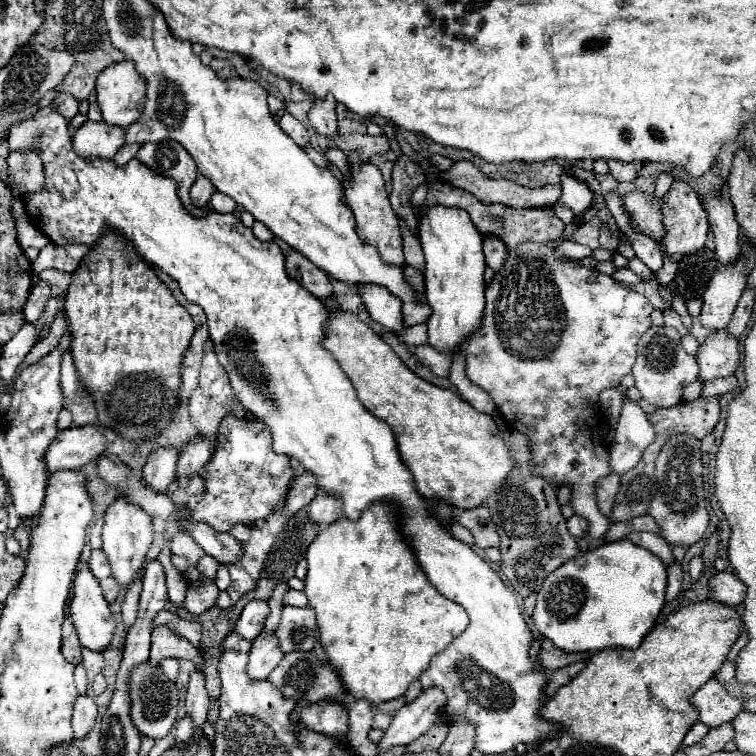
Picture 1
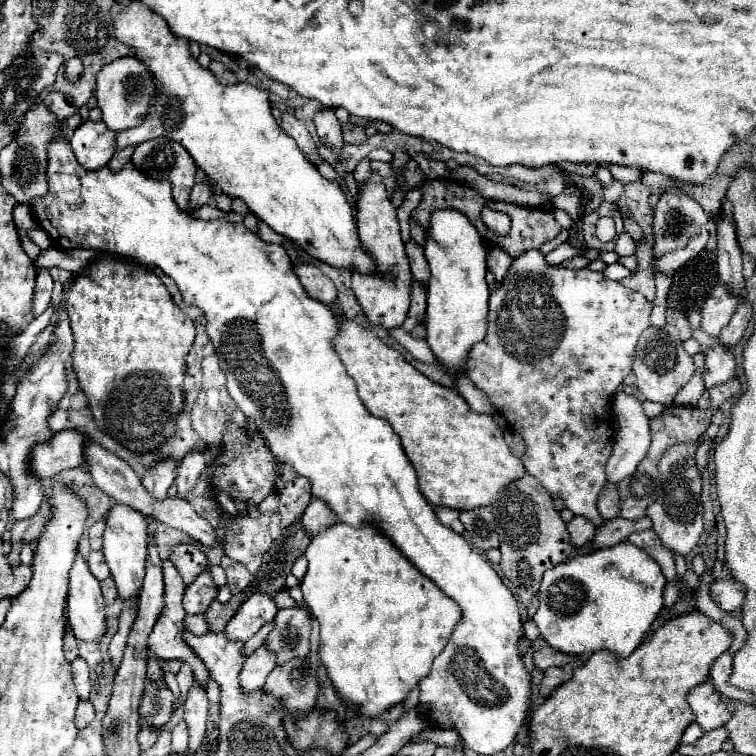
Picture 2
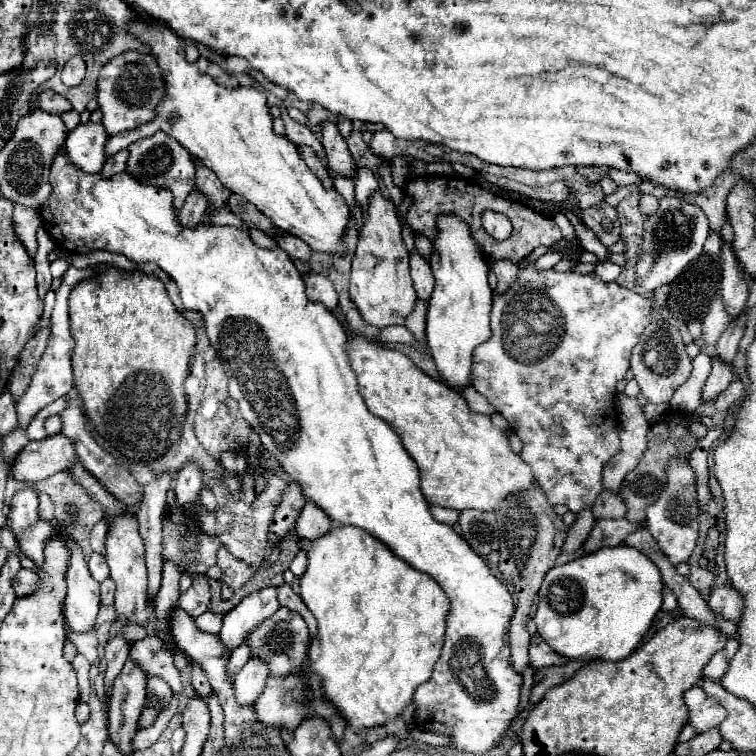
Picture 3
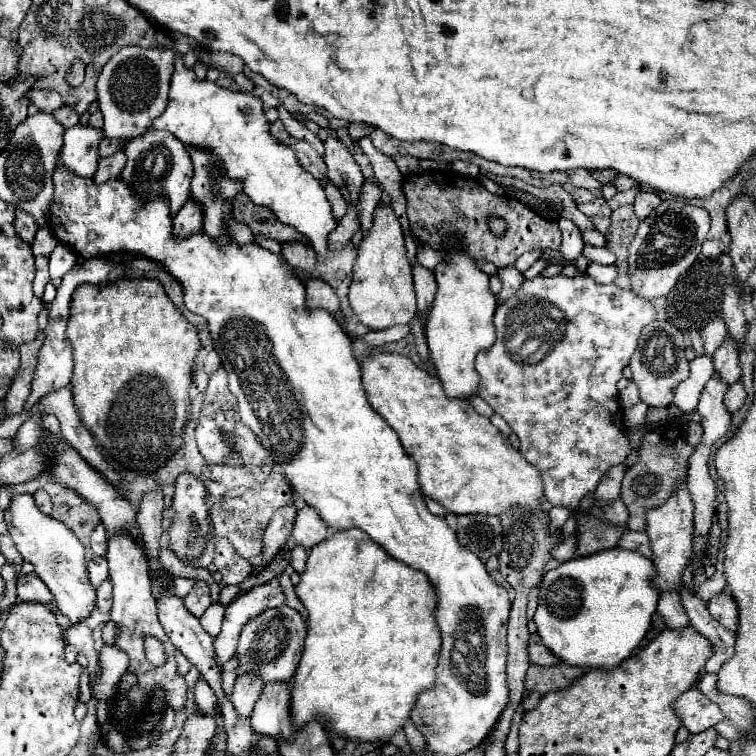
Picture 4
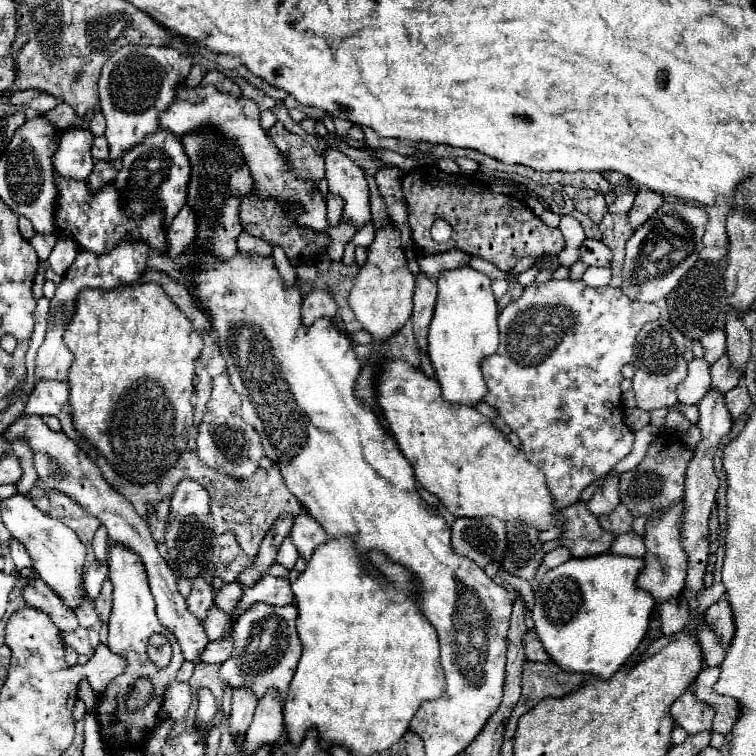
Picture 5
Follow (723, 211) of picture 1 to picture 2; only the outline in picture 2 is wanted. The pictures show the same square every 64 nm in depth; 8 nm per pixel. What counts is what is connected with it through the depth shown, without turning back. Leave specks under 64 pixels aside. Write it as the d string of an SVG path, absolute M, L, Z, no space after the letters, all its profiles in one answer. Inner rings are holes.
M720 212L716 218L718 228L718 246L716 246L716 262L722 282L740 296L744 292L744 278L742 278L742 250L736 240L736 226L734 220Z

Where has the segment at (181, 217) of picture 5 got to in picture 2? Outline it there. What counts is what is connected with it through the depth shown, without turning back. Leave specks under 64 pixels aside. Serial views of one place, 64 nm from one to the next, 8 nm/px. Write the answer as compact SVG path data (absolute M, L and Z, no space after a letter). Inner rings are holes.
M198 182L194 188L192 188L192 194L190 194L190 206L198 208L198 206L204 206L208 204L212 198L212 188L208 182Z

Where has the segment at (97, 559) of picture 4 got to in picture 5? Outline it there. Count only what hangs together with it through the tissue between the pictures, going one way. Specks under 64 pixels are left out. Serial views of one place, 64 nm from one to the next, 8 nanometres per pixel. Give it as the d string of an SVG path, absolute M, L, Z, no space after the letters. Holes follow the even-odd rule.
M94 560L94 564L90 564L90 568L86 570L86 574L84 574L84 590L86 590L88 598L90 598L90 602L94 602L94 598L98 596L100 586L106 580L106 576L108 576L106 562Z

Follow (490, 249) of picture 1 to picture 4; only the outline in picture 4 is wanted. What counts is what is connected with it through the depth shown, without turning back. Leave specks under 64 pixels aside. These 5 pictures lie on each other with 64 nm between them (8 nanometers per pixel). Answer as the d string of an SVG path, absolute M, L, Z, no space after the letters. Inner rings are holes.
M516 266L498 268L498 278L502 280L502 290L500 290L500 294L498 294L498 302L510 298L510 294L516 294L520 282L524 280L522 272L520 272Z

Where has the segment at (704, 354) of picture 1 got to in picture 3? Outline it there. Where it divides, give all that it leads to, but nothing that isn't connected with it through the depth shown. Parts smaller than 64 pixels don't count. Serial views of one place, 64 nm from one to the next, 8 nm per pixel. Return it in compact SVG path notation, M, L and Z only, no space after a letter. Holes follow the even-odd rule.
M712 356L712 372L704 384L702 400L708 402L714 396L718 396L734 378L736 378L736 372L726 362L722 362L718 356Z

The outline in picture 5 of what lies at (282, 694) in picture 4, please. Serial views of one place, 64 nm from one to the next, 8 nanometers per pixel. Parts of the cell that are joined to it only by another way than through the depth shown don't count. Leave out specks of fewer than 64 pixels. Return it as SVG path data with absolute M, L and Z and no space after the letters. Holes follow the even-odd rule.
M268 690L260 698L256 706L256 714L254 714L254 724L250 724L246 732L246 740L244 740L246 754L254 754L258 748L266 744L270 746L284 744L282 738L288 738L288 736L284 728L282 708L284 708L284 702L278 690Z

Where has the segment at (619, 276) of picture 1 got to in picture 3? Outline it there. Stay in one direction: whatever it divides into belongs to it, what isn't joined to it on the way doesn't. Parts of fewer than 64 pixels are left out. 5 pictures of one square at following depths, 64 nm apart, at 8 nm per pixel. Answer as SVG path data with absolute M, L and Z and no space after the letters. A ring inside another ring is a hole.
M598 262L594 272L596 272L596 274L598 274L602 280L612 282L612 280L616 280L616 278L622 274L622 266L612 264L612 262Z

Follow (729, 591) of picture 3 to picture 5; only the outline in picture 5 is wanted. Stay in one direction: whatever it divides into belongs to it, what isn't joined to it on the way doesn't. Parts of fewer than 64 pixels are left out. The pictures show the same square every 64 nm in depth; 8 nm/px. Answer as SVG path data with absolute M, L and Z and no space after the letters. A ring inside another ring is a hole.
M722 598L716 604L712 604L704 612L704 620L706 620L706 624L710 624L718 632L724 646L728 646L732 642L736 626L734 626L734 614L732 614L732 608L730 608L728 600Z

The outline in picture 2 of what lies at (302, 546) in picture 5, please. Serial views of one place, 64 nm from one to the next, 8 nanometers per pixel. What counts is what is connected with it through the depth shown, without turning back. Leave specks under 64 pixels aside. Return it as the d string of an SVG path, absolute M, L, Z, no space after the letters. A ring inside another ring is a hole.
M312 498L302 516L302 524L306 526L306 530L310 530L310 534L318 534L320 530L332 526L334 522L338 522L338 516L328 508L328 504L318 498Z

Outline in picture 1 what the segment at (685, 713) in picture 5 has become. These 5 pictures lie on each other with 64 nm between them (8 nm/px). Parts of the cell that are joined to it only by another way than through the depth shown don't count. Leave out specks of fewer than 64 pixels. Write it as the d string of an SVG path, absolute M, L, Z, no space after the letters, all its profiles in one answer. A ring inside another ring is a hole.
M716 678L708 680L700 690L694 692L692 704L700 712L700 722L704 722L710 728L734 720L744 708L744 702L728 694Z

